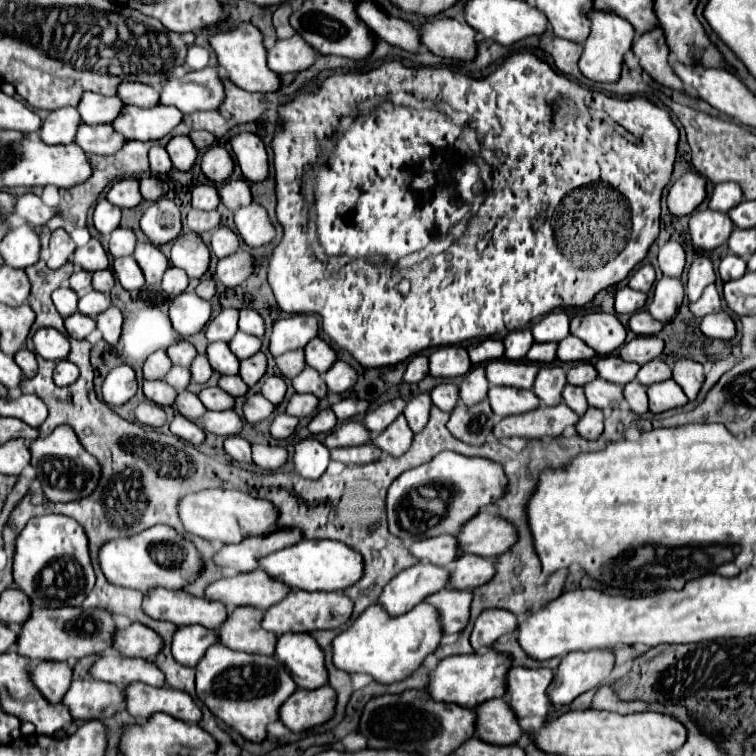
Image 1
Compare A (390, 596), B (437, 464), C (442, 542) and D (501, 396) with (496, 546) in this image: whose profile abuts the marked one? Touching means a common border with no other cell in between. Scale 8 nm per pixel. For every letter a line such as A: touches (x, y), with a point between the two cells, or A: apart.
A: apart
B: touches (469, 520)
C: touches (458, 544)
D: apart

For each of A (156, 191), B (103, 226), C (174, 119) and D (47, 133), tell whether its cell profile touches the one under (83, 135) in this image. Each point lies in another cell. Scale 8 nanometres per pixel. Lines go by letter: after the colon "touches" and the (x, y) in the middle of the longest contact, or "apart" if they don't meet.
A: apart
B: apart
C: touches (118, 131)
D: touches (76, 132)

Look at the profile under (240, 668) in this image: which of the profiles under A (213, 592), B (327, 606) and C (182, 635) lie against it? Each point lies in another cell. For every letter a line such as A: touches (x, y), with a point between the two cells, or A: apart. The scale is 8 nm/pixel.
A: apart
B: apart
C: touches (204, 652)

